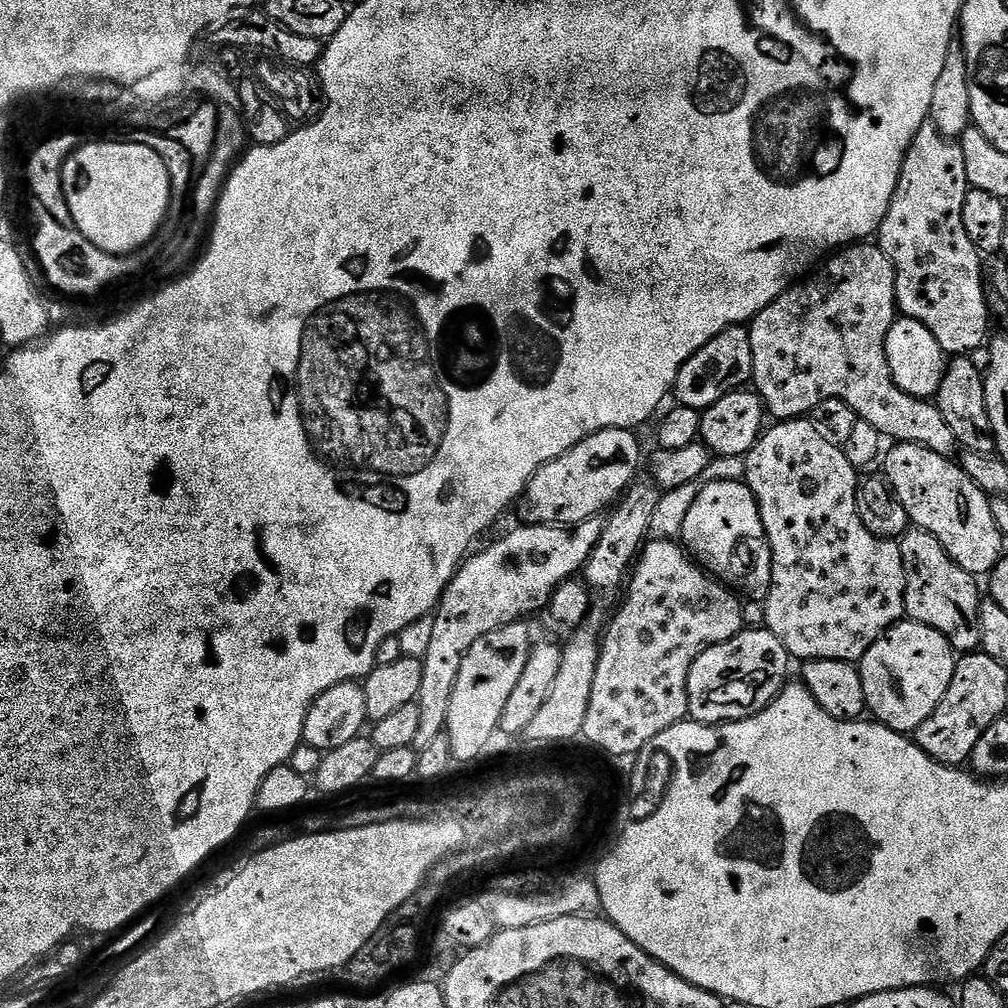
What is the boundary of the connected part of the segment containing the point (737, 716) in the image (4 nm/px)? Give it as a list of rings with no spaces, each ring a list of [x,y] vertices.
[[[752,626],[721,644],[710,646],[690,666],[688,679],[688,716],[699,724],[727,724],[730,720],[745,720],[758,714],[784,689],[790,657],[786,646],[763,626]]]

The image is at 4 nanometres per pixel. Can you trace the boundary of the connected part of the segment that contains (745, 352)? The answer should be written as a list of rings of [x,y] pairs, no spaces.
[[[737,326],[722,330],[718,338],[710,338],[710,342],[706,342],[706,346],[702,346],[702,350],[698,350],[698,354],[694,354],[682,366],[674,389],[675,403],[701,410],[714,406],[718,398],[743,389],[751,381],[753,366],[754,354],[750,350],[748,328]]]

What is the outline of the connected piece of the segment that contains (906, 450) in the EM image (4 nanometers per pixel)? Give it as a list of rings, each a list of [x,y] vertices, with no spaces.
[[[903,442],[892,446],[889,452],[887,449],[883,464],[883,475],[902,506],[906,506],[909,521],[934,534],[948,551],[948,557],[958,562],[962,570],[977,578],[987,577],[1005,555],[1006,537],[998,530],[994,514],[990,514],[990,498],[967,476],[963,467],[955,459],[934,454],[934,450],[921,444]]]

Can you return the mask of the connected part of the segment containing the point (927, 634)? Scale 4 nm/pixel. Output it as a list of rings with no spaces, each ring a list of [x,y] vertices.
[[[901,620],[899,624],[886,630],[886,634],[882,634],[858,662],[862,690],[866,690],[867,711],[873,712],[871,715],[890,730],[905,734],[915,733],[916,728],[922,726],[922,722],[926,722],[926,718],[930,718],[934,710],[938,710],[942,698],[946,698],[946,690],[956,673],[957,659],[952,644],[945,636],[938,634],[938,630],[917,620]]]

